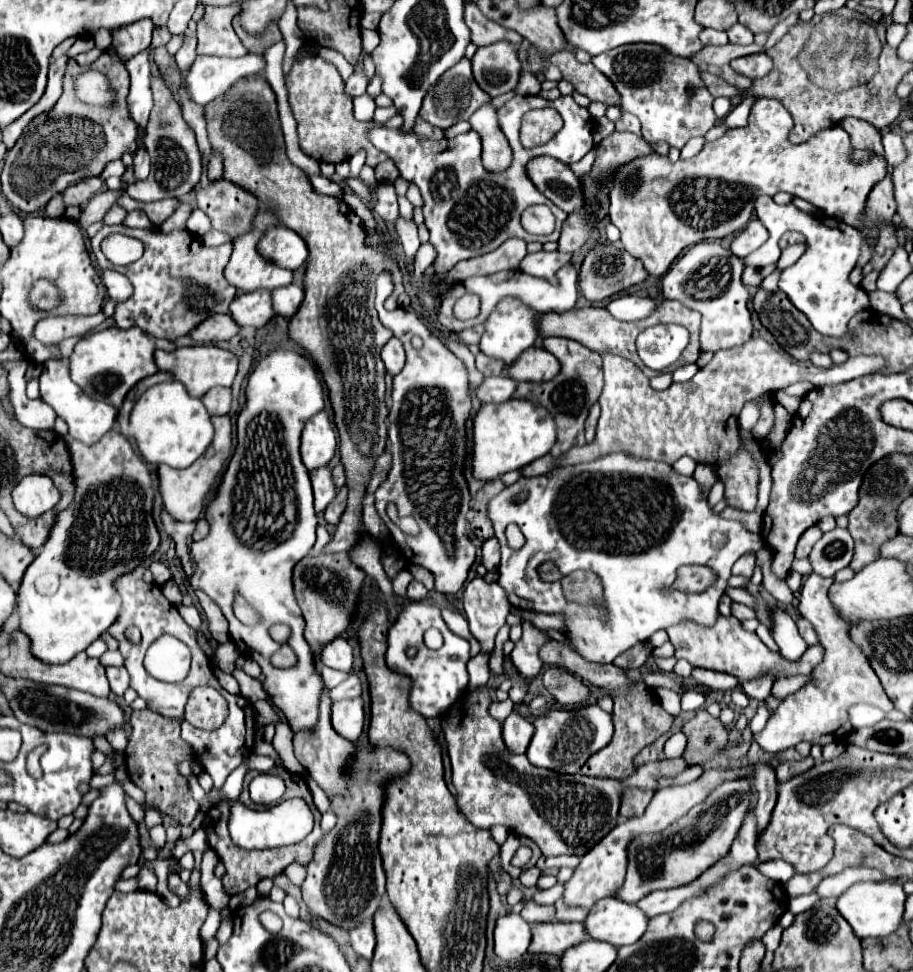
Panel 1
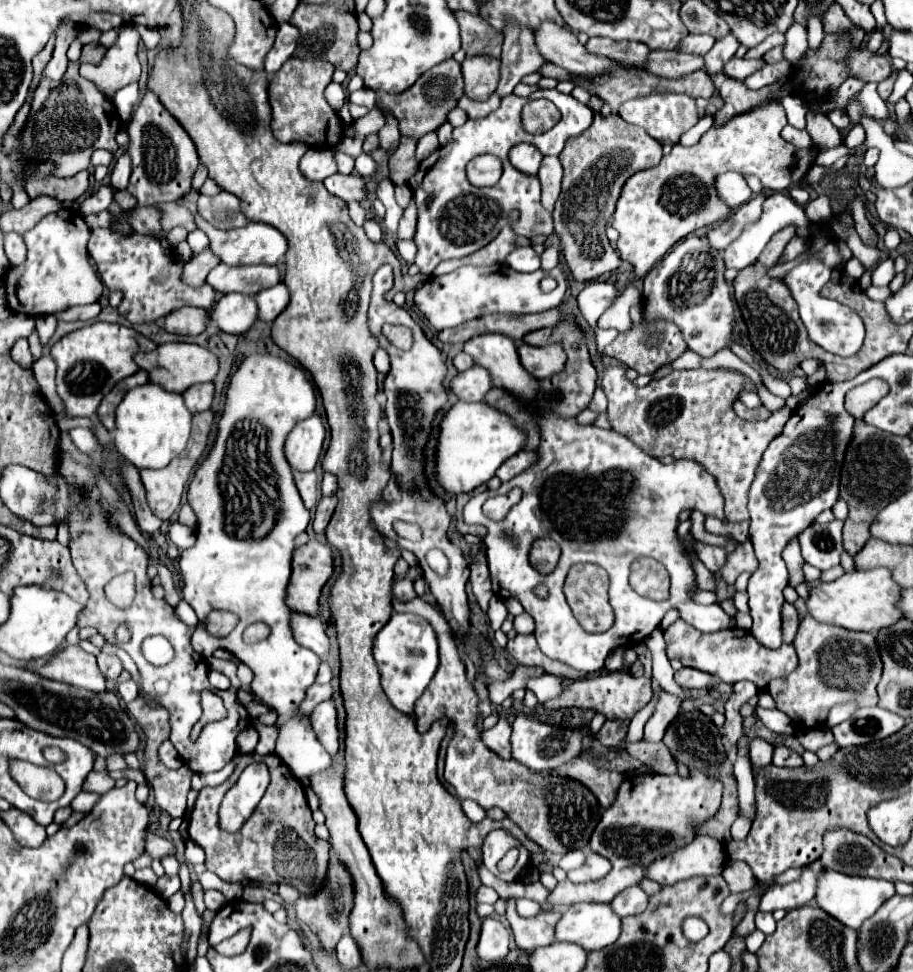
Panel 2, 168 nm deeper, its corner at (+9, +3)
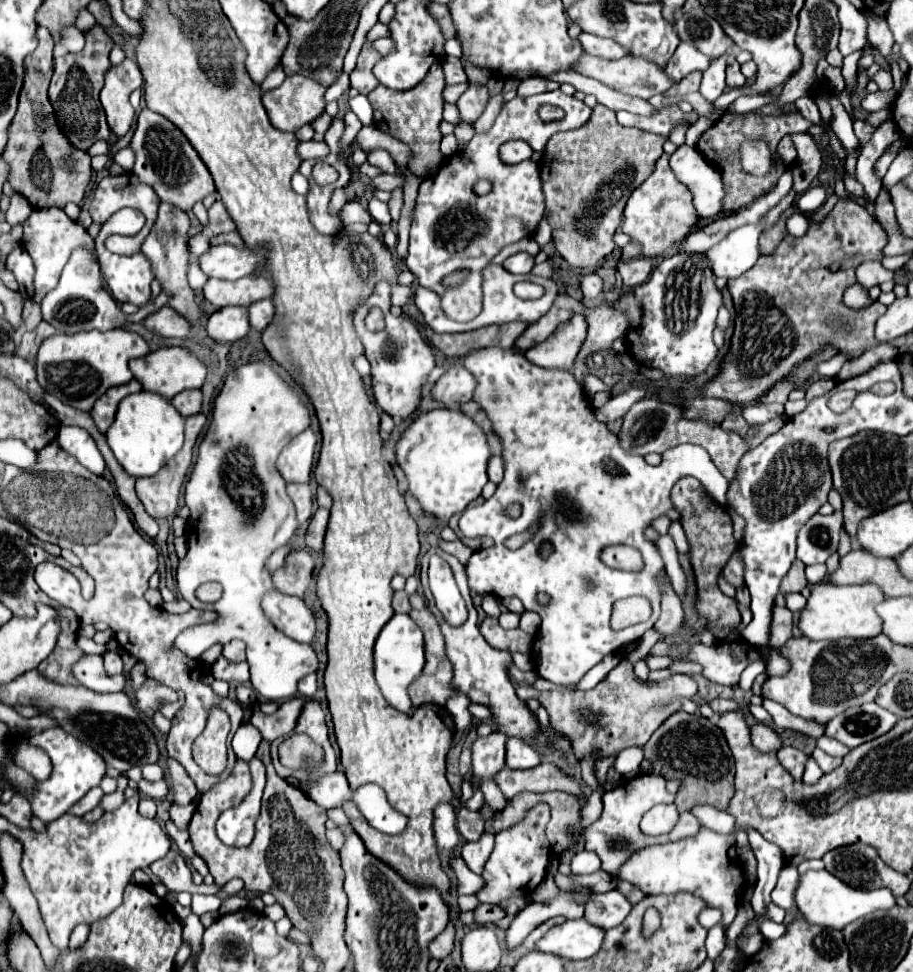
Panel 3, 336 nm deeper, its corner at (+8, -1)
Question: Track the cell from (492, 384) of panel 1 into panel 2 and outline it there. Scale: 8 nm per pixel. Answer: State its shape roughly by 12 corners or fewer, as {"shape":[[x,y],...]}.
{"shape":[[473,365],[449,389],[461,401],[483,401],[491,375]]}

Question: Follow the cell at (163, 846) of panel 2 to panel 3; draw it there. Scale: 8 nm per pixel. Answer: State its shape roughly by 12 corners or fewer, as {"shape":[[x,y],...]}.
{"shape":[[176,849],[150,869],[168,891],[196,893],[192,869]]}

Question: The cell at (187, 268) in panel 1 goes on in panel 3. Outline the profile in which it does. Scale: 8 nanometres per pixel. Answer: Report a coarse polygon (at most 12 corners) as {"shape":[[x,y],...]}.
{"shape":[[112,219],[96,237],[102,277],[118,303],[144,307],[152,299],[146,255],[106,251]]}

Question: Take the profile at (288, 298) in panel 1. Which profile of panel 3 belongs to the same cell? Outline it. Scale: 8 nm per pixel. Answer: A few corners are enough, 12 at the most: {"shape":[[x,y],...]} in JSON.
{"shape":[[272,299],[250,305],[250,327],[264,331],[274,317]]}

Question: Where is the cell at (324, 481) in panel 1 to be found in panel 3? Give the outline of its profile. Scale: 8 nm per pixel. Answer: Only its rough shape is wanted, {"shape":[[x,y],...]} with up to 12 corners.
{"shape":[[290,483],[288,495],[294,501],[298,521],[312,517],[314,493],[308,483]]}

